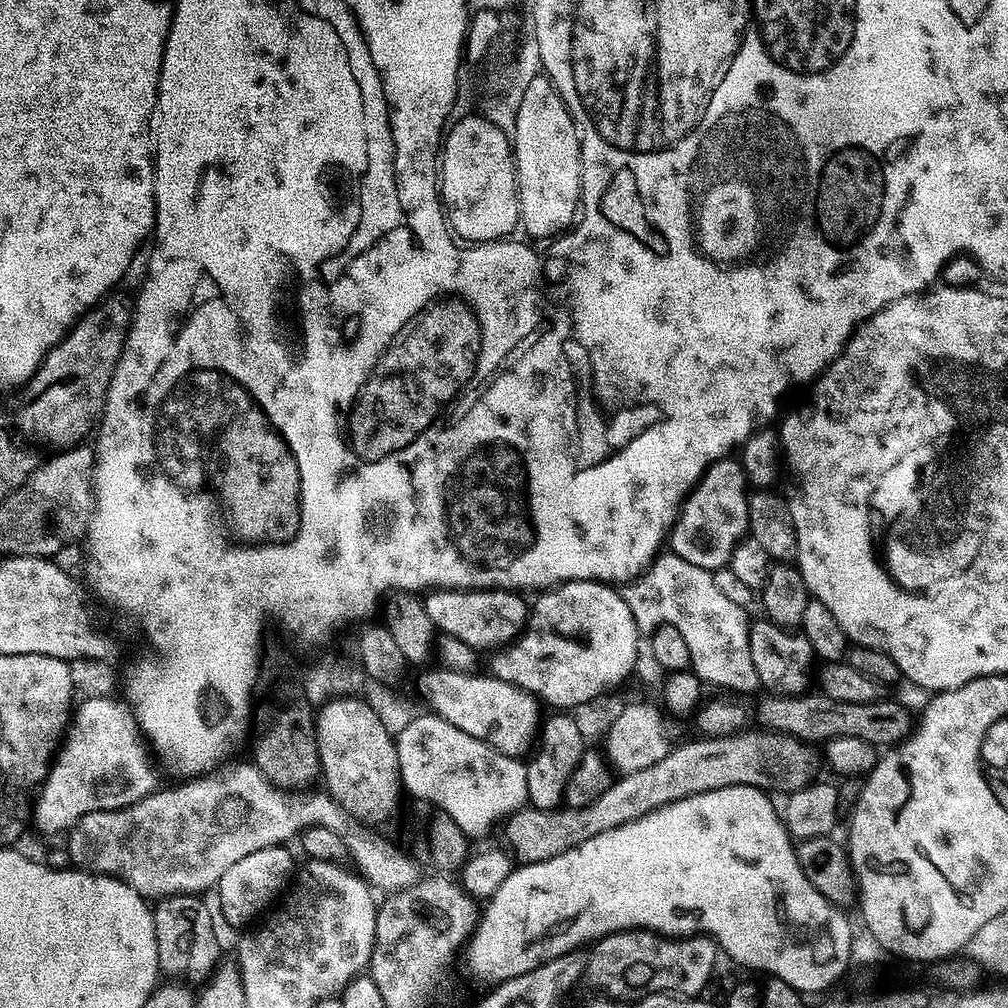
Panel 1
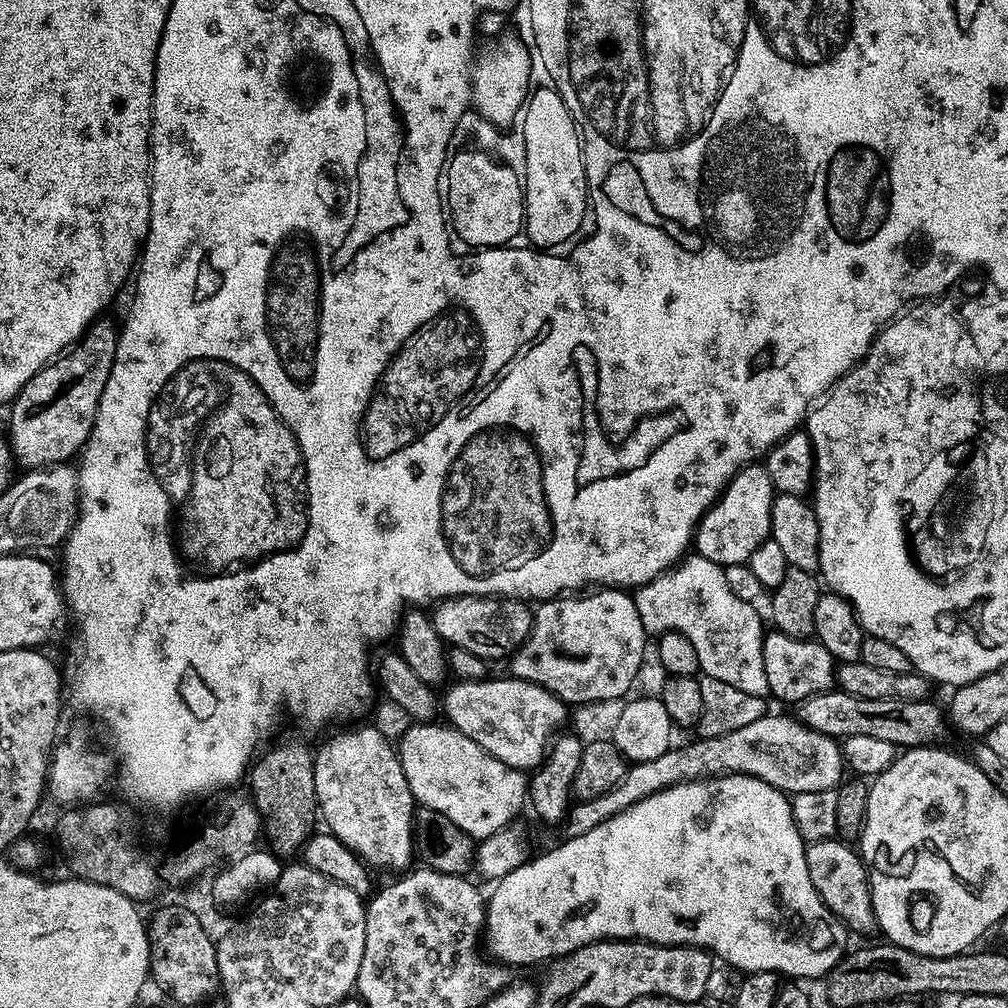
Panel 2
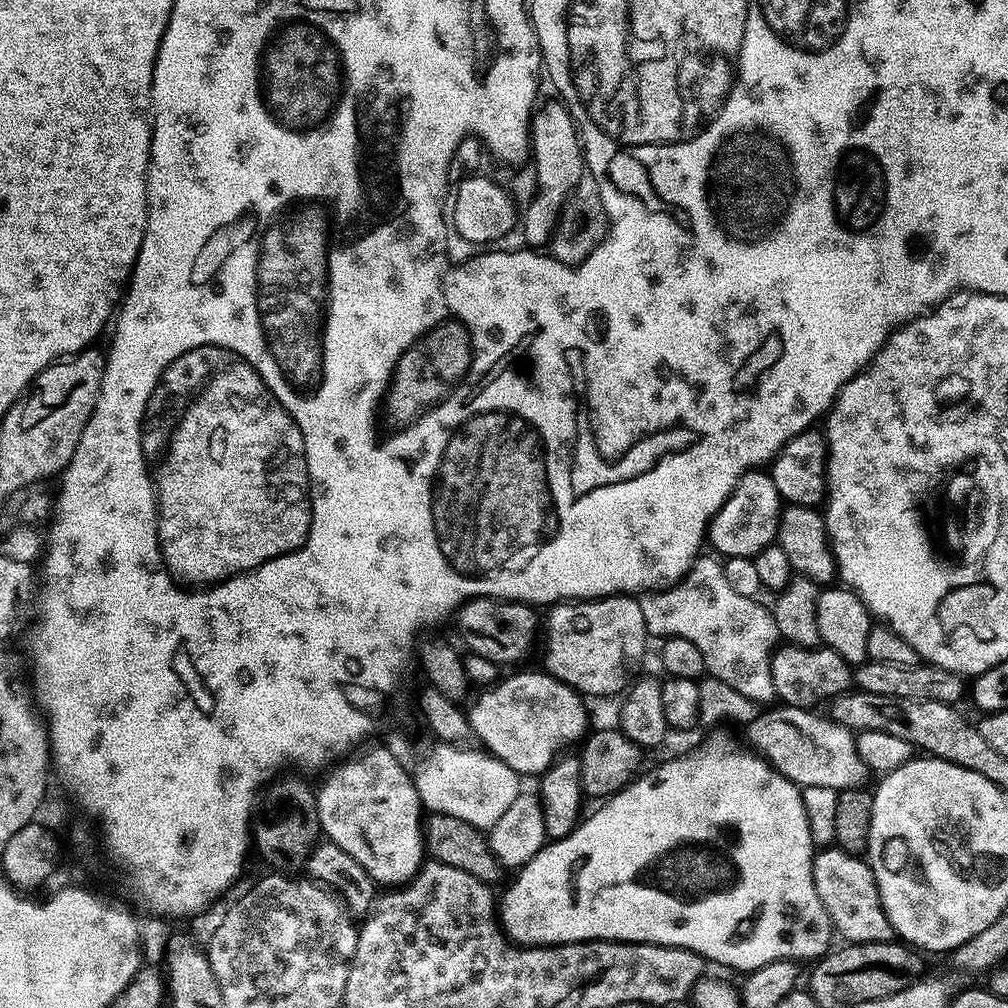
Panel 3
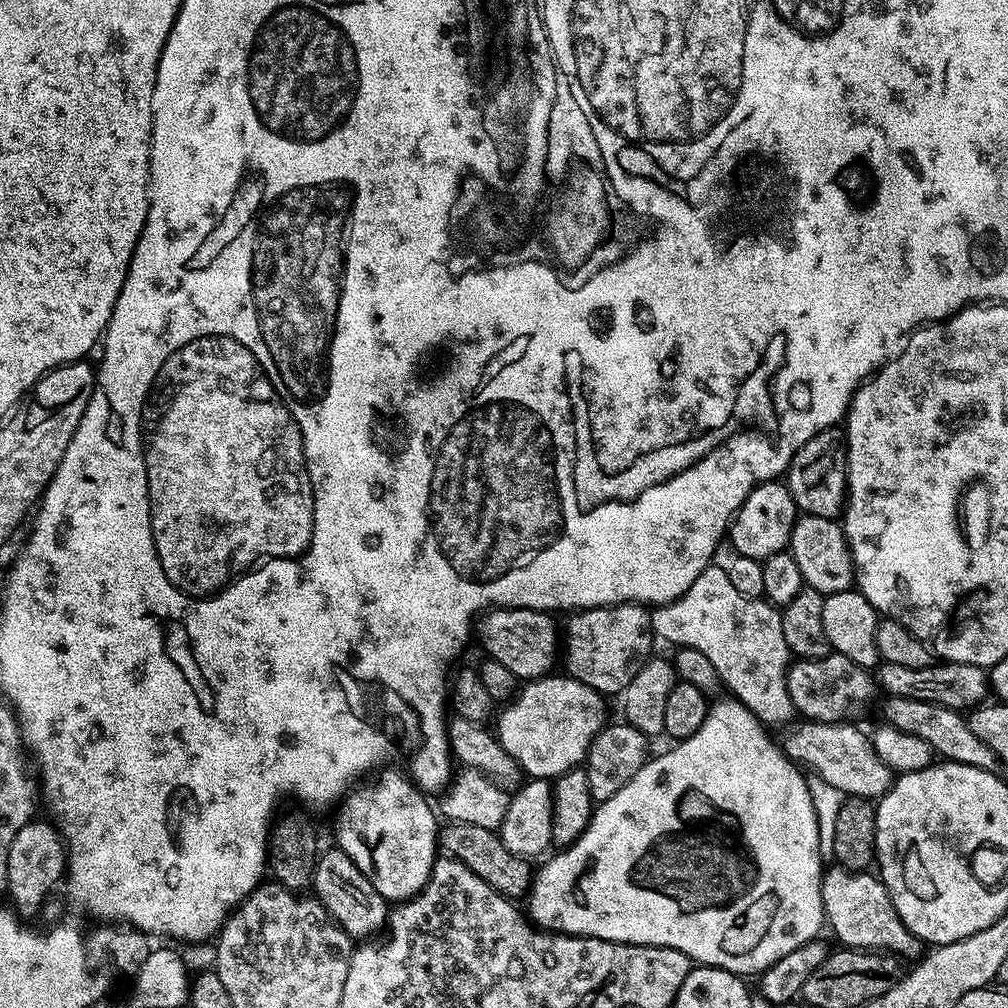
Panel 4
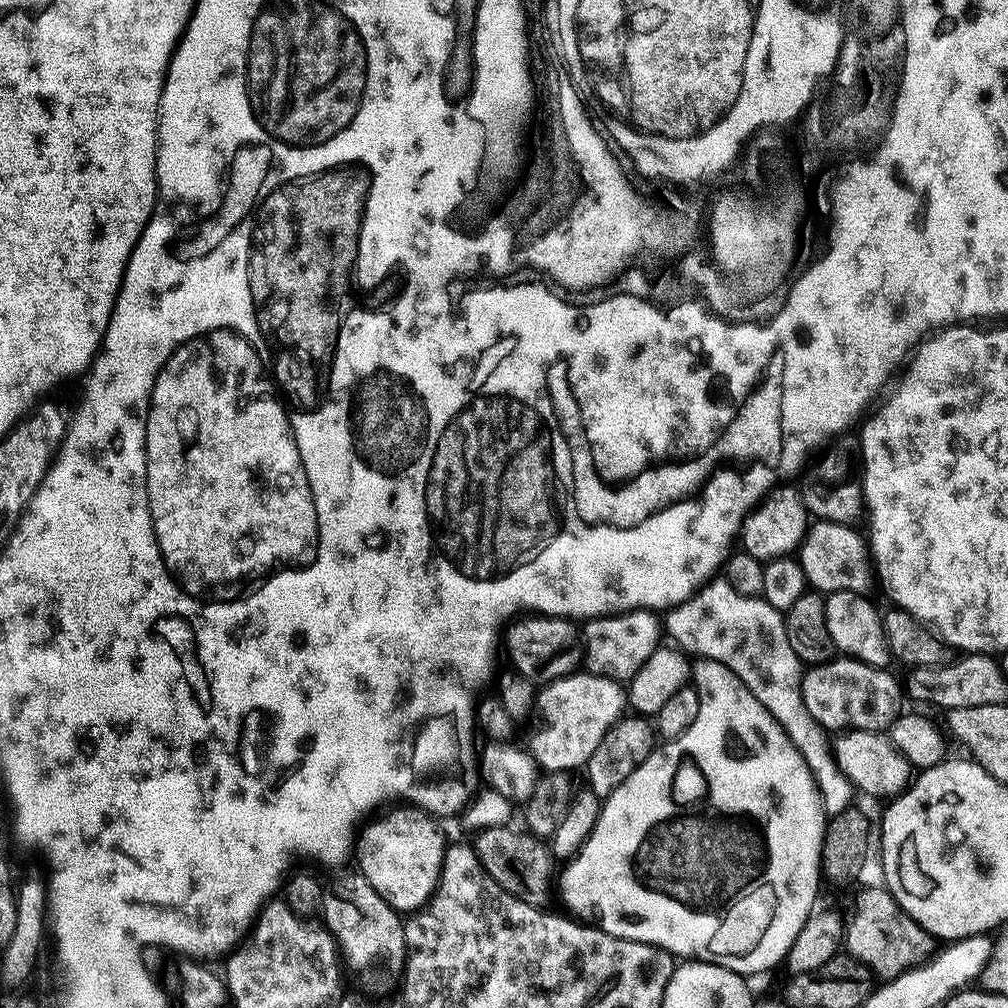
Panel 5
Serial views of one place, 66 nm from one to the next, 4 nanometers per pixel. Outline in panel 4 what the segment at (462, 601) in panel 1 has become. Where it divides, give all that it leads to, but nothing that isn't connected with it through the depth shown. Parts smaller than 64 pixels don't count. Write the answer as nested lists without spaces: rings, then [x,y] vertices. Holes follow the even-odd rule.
[[[493,607],[475,621],[474,636],[480,639],[487,655],[506,666],[517,681],[539,680],[557,667],[558,653],[562,648],[562,636],[558,624],[551,620],[547,611],[538,608]]]

